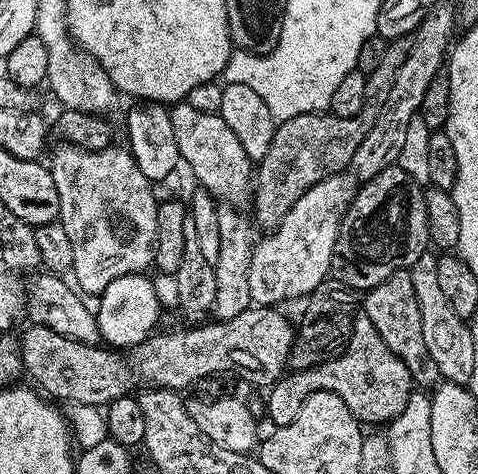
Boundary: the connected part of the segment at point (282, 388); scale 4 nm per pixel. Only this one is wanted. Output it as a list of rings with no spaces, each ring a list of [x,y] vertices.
[[[361,311],[353,321],[349,343],[339,356],[314,369],[299,369],[290,372],[277,380],[275,384],[268,386],[269,398],[265,401],[265,413],[269,416],[270,426],[276,427],[291,423],[291,419],[295,419],[295,415],[299,415],[299,407],[303,407],[305,400],[315,391],[331,391],[335,395],[339,395],[339,399],[343,399],[343,403],[347,403],[347,407],[356,415],[358,421],[362,423],[370,421],[373,424],[370,426],[377,427],[380,426],[377,425],[380,421],[388,423],[401,414],[403,407],[407,407],[409,397],[415,391],[415,386],[411,379],[411,371],[407,371],[407,367],[403,367],[403,359],[399,359],[399,355],[395,355],[395,351],[391,351],[391,347],[387,347],[387,343],[383,343],[383,335],[379,335],[379,331],[375,331],[375,323],[371,323],[371,319],[367,319],[367,315]]]

